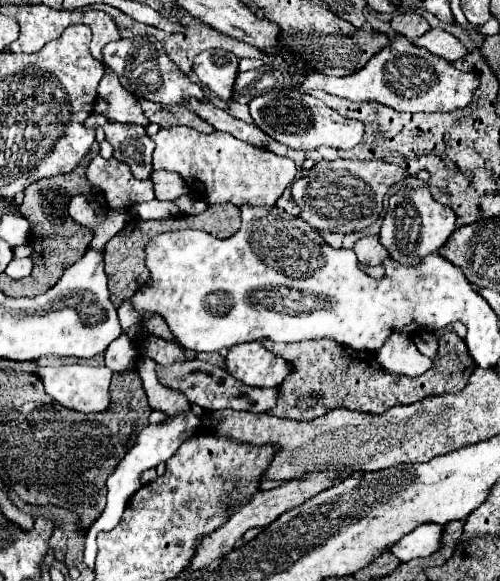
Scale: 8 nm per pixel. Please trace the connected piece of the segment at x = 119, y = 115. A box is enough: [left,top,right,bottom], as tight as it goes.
[97,63,150,127]

